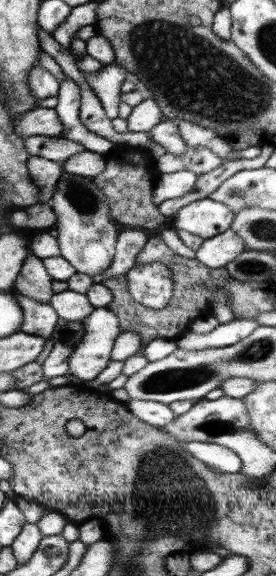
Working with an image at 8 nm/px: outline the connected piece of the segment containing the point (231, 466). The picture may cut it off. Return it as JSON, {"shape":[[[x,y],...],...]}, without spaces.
{"shape":[[[199,442],[190,445],[188,450],[195,458],[222,473],[235,474],[241,472],[242,460],[239,455],[224,446]]]}

